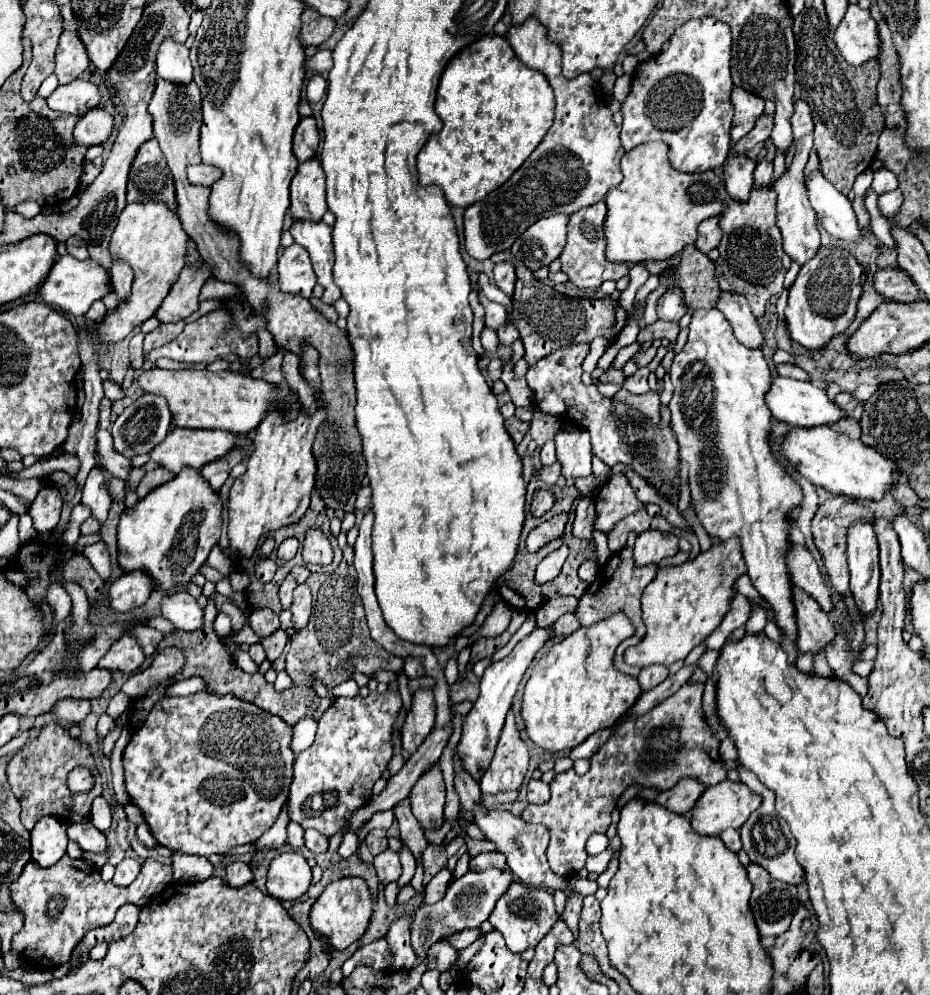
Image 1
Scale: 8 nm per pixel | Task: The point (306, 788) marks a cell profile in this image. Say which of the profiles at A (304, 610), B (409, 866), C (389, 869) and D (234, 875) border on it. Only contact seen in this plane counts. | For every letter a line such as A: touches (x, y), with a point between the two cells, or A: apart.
A: apart
B: apart
C: apart
D: apart

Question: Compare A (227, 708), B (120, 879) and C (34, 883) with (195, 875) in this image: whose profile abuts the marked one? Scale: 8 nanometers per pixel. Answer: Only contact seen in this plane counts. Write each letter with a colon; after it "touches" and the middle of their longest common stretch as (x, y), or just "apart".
A: touches (191, 854)
B: apart
C: touches (172, 872)

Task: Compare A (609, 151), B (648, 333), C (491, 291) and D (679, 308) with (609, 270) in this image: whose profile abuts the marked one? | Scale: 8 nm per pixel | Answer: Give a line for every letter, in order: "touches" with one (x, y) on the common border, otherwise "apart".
A: touches (586, 206)
B: apart
C: apart
D: apart

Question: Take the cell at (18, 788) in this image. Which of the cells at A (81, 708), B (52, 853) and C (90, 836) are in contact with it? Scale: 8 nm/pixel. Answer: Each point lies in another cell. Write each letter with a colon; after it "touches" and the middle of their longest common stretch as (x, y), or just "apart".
A: touches (59, 722)
B: touches (49, 816)
C: touches (78, 822)

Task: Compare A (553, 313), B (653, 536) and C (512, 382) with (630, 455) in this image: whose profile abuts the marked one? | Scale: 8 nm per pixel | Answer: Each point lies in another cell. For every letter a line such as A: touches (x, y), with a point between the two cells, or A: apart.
A: touches (559, 348)
B: apart
C: touches (530, 389)

